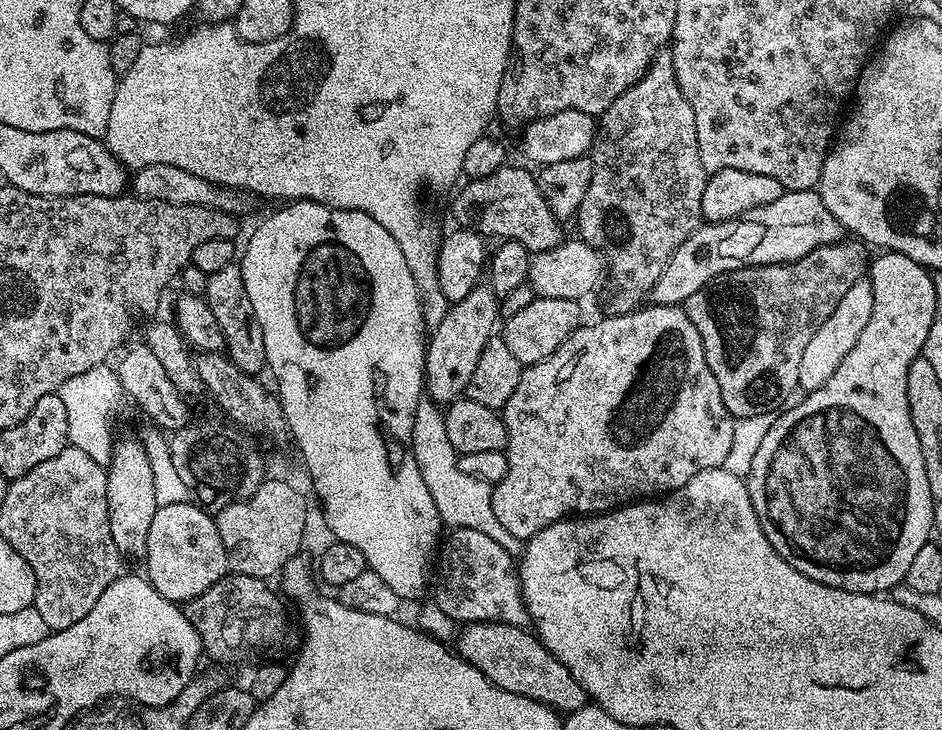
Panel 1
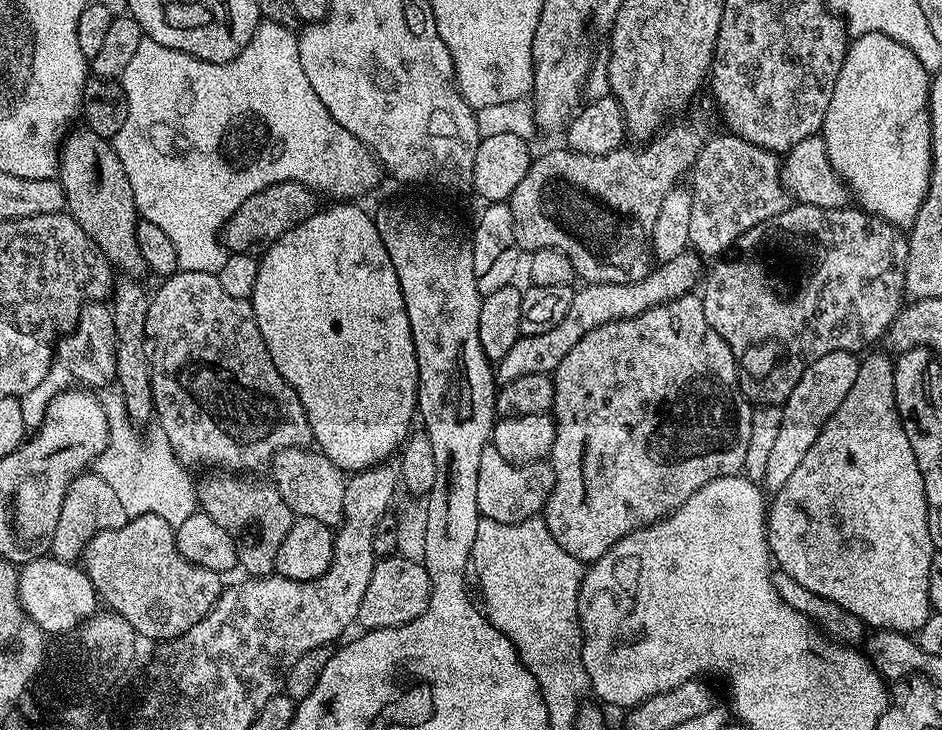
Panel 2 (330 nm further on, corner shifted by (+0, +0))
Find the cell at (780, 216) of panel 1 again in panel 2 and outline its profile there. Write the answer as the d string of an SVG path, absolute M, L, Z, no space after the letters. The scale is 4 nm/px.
M685 250L682 254L678 254L678 258L670 258L669 260L657 263L652 271L646 274L646 278L642 278L638 282L585 283L583 286L580 286L584 288L577 287L572 293L570 310L566 310L566 314L563 316L562 322L558 322L558 326L545 330L543 334L520 336L518 342L514 342L513 348L506 353L506 358L502 358L495 365L494 375L497 381L500 384L506 384L514 378L522 378L522 374L555 373L557 366L562 362L562 358L566 358L566 354L570 354L570 350L574 346L578 346L578 342L582 342L582 338L586 338L586 334L590 334L590 330L598 330L598 326L602 326L603 324L632 318L638 314L642 314L646 310L650 310L654 306L689 295L695 289L692 287L696 283L696 287L701 283L702 268L700 272L700 262L702 262L701 257L695 251Z

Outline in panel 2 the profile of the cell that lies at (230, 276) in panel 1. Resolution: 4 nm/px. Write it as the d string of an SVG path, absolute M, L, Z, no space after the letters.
M176 271L163 281L164 284L155 293L151 293L148 301L148 313L146 314L146 334L150 345L150 359L152 361L152 407L154 416L158 422L158 428L169 439L173 452L180 463L188 470L194 468L208 468L223 470L228 474L252 474L255 468L260 468L271 461L272 455L287 448L302 448L313 443L310 422L306 418L306 410L298 398L298 394L278 374L278 366L270 358L270 350L266 350L266 342L262 338L262 330L258 330L258 322L254 318L251 300L234 298L222 290L218 278L211 272L181 272Z

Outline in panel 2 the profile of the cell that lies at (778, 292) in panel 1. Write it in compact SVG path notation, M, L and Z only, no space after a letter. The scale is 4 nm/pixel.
M793 203L782 214L746 230L736 239L730 255L713 264L716 265L709 272L707 269L702 284L706 322L730 346L740 369L744 395L760 406L783 405L813 360L831 352L859 353L863 344L883 337L906 304L905 229L859 206L826 210L822 206Z

